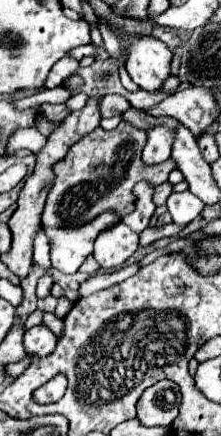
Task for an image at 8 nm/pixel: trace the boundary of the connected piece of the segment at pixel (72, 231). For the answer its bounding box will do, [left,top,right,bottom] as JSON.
[45,210,121,274]

